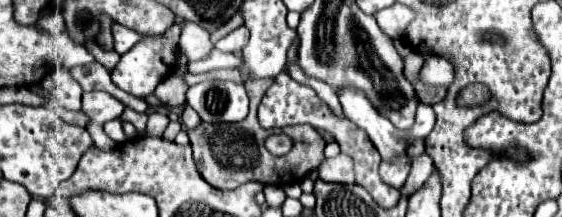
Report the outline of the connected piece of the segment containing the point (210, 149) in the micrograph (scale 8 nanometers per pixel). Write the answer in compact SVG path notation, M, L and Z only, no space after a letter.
M256 79L256 81L246 81L244 83L246 91L248 91L248 97L250 97L250 113L244 121L228 123L228 125L212 125L212 123L202 121L198 127L188 129L188 137L190 137L190 145L192 145L192 151L194 151L194 161L196 161L198 173L212 187L222 189L222 191L232 191L232 189L236 189L236 187L240 187L242 183L248 183L248 181L260 181L264 185L284 187L284 185L300 183L306 173L320 167L320 161L324 161L326 141L310 125L296 125L296 127L286 127L284 129L294 145L292 145L290 153L286 153L282 157L274 157L264 147L266 137L272 135L274 131L260 127L256 111L258 111L258 105L262 101L262 95L272 85L272 81L274 79Z

